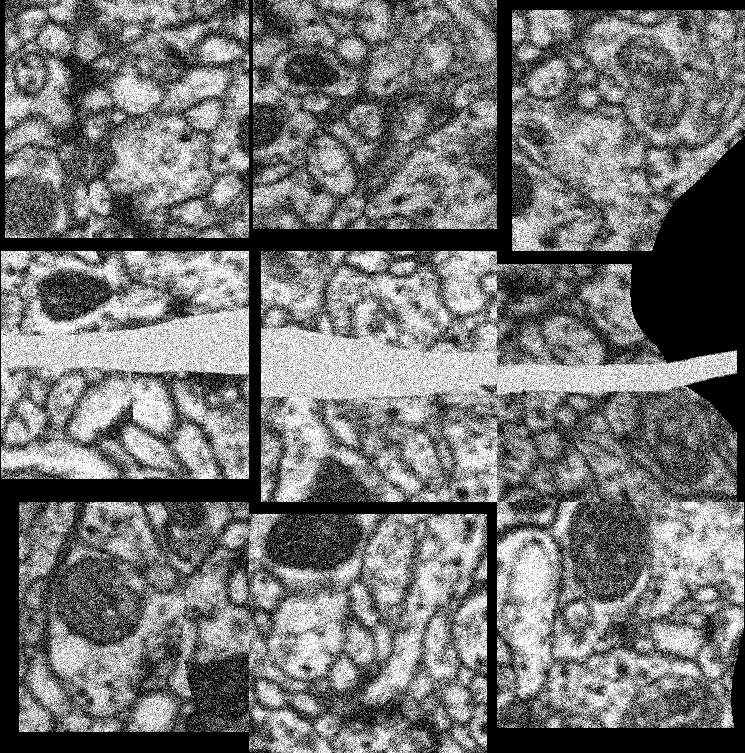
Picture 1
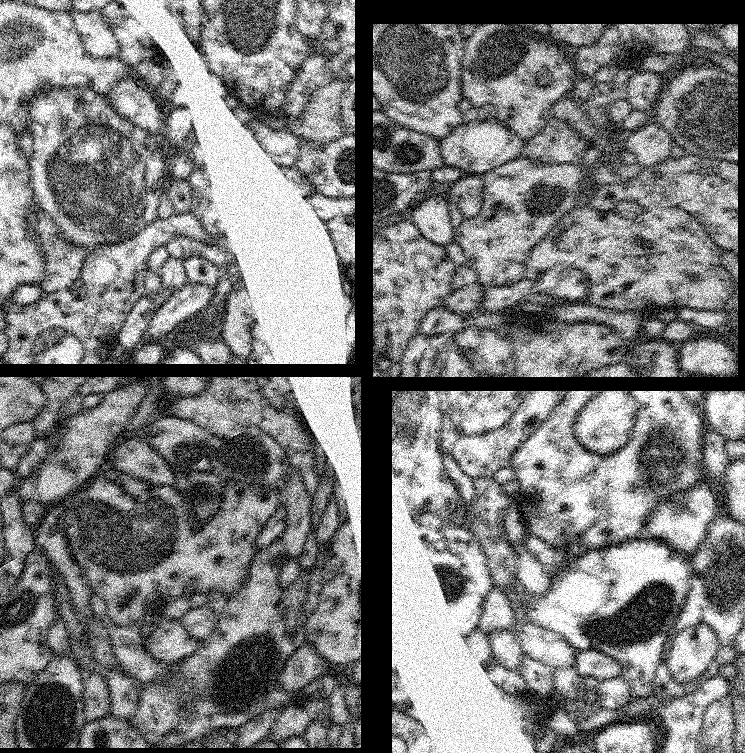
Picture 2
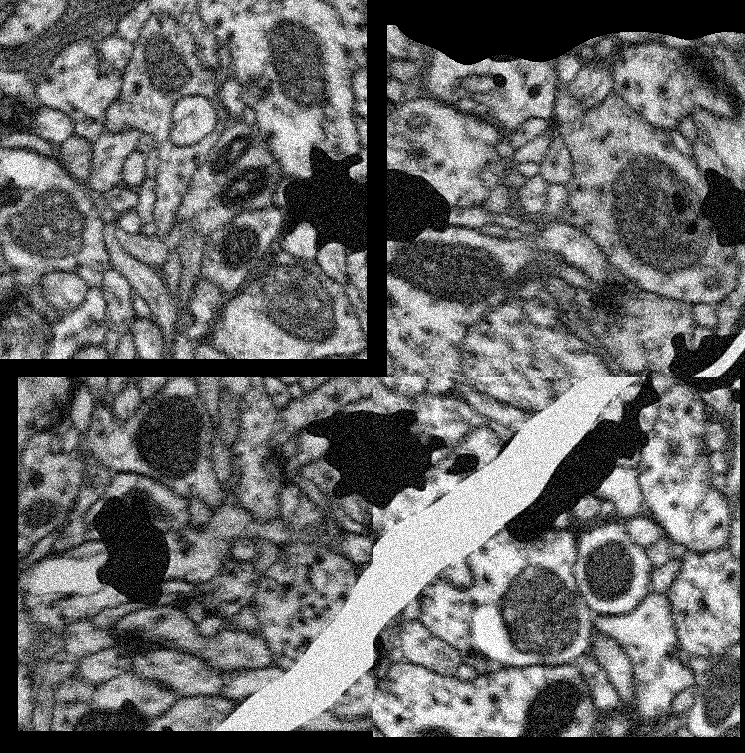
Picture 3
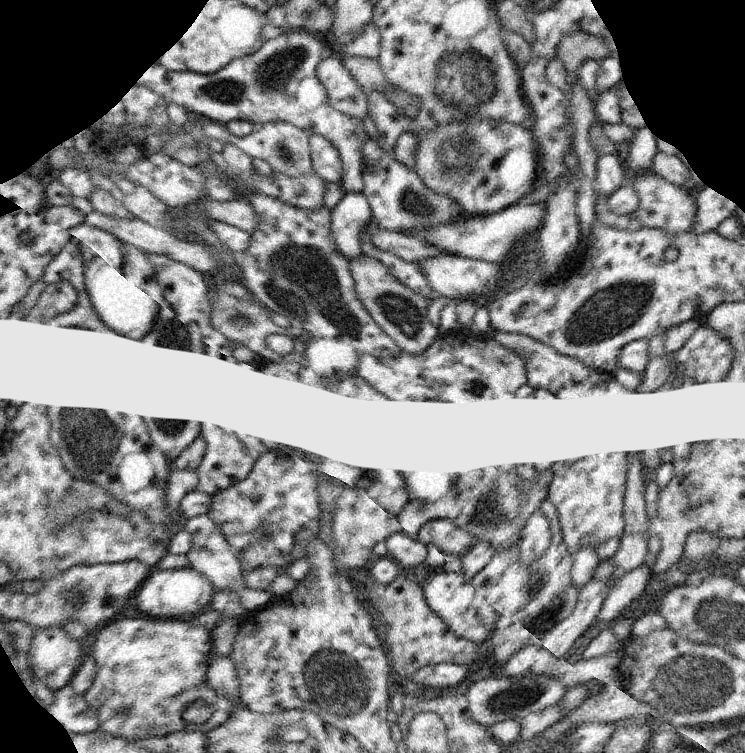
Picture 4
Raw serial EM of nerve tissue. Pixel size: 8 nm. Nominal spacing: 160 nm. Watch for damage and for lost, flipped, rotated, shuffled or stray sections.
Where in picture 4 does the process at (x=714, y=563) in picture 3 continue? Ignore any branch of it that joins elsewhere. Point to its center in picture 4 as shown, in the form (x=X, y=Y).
(x=93, y=593)

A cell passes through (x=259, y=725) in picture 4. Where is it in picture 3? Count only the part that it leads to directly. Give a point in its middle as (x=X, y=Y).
(x=649, y=334)

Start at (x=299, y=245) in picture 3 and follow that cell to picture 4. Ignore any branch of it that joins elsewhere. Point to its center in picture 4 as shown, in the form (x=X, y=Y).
(x=466, y=608)

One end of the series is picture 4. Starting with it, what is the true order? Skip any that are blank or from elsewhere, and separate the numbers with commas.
4, 1, 2, 3

